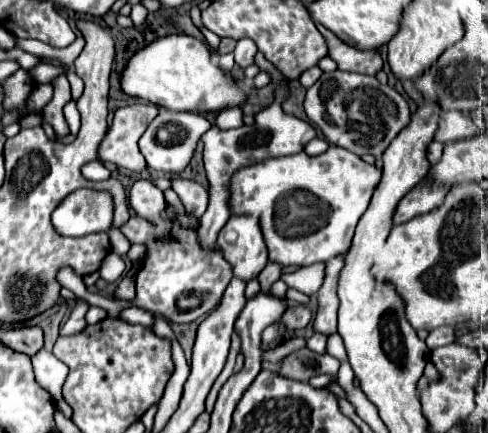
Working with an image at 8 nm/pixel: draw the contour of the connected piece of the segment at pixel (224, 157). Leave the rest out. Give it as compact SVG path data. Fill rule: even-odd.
M279 103L269 105L267 109L259 111L255 117L255 125L247 127L241 125L237 129L229 131L219 131L217 127L211 127L203 135L203 163L209 179L209 207L205 215L199 219L199 235L201 235L201 245L205 247L215 247L217 233L221 227L227 223L231 217L231 207L229 207L229 183L231 177L253 163L261 163L261 159L273 159L273 157L285 157L285 155L295 155L305 149L305 145L315 139L317 131L311 123L297 119L295 115L287 115L281 111Z

